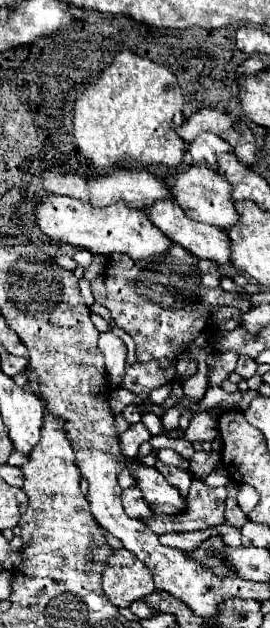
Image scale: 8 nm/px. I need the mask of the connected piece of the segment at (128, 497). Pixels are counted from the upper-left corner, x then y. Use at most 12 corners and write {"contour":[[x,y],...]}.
{"contour":[[122,492],[130,518],[152,514],[140,492]]}

